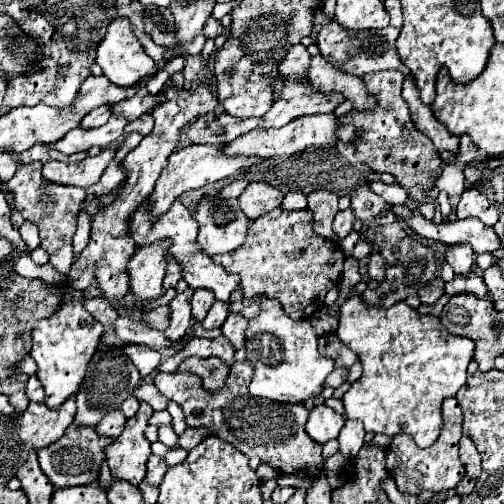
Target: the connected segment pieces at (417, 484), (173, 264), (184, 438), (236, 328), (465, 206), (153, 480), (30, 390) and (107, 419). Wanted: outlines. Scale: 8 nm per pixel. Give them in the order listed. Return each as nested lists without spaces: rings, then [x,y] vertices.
[[[446,398],[442,410],[444,410],[444,428],[442,428],[436,444],[420,450],[408,434],[398,434],[398,436],[394,436],[394,442],[388,446],[386,466],[388,466],[388,472],[392,474],[398,490],[404,494],[420,494],[422,490],[440,492],[440,490],[456,488],[456,484],[462,480],[462,476],[466,472],[464,464],[458,458],[458,442],[462,438],[460,404],[456,398]]]
[[[170,260],[168,262],[168,272],[166,272],[166,278],[164,278],[164,290],[174,288],[180,278],[182,278],[182,266],[176,260]]]
[[[186,428],[180,438],[178,438],[178,444],[184,448],[184,450],[192,450],[194,446],[200,444],[200,440],[204,440],[206,436],[210,434],[210,430],[196,430],[196,428]]]
[[[238,312],[238,314],[230,314],[222,326],[222,334],[234,344],[236,350],[244,348],[244,330],[248,326],[248,320]]]
[[[468,188],[464,190],[464,194],[460,196],[460,202],[456,206],[456,214],[458,218],[480,218],[484,224],[494,226],[494,222],[500,218],[498,206],[478,188]]]
[[[152,454],[152,456],[148,458],[148,474],[146,474],[146,480],[148,480],[150,484],[158,486],[158,484],[162,482],[162,478],[164,478],[166,470],[168,470],[168,466],[166,466],[164,458],[160,458],[160,456],[154,456],[154,454]]]
[[[30,376],[26,382],[26,394],[30,402],[42,402],[44,400],[44,388],[36,376]]]
[[[112,410],[108,412],[96,426],[96,432],[102,436],[110,436],[110,438],[118,438],[122,434],[126,426],[126,416],[120,410]]]

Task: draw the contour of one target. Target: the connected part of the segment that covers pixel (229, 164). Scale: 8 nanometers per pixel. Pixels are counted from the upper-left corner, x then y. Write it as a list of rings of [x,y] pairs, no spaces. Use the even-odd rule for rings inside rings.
[[[190,144],[190,146],[174,152],[168,158],[168,166],[164,168],[164,174],[160,174],[160,178],[158,178],[156,186],[154,186],[154,192],[148,196],[152,218],[160,218],[160,214],[166,214],[168,208],[172,206],[172,202],[178,196],[182,196],[184,192],[188,192],[188,190],[202,188],[202,186],[212,184],[216,180],[234,176],[236,172],[240,172],[244,168],[262,164],[260,158],[246,158],[246,156],[232,156],[232,158],[228,158],[228,156],[224,156],[220,152],[220,148],[222,146],[212,146],[212,144]]]

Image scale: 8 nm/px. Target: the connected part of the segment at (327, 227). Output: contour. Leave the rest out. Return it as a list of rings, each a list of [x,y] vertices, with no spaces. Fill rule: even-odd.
[[[316,190],[308,194],[308,208],[314,212],[314,232],[336,240],[332,234],[332,220],[338,212],[338,196],[328,190]]]

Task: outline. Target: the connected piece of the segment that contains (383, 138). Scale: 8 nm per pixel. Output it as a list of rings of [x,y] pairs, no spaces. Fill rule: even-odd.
[[[384,70],[384,72],[376,72],[376,74],[364,74],[362,76],[364,84],[366,84],[366,90],[368,94],[372,94],[376,98],[376,110],[368,110],[368,112],[348,112],[344,116],[338,118],[338,122],[342,124],[354,124],[356,130],[360,130],[360,142],[356,146],[356,156],[370,164],[374,170],[378,172],[386,172],[393,176],[396,176],[398,184],[406,188],[408,192],[408,198],[412,198],[416,204],[426,204],[430,202],[430,196],[434,200],[434,194],[436,194],[436,180],[440,178],[442,174],[442,160],[440,156],[436,154],[436,148],[432,146],[430,138],[424,138],[424,134],[420,134],[414,124],[412,124],[412,118],[410,118],[410,112],[408,112],[408,106],[404,102],[404,98],[400,96],[402,92],[402,82],[404,82],[404,74],[400,70]]]

